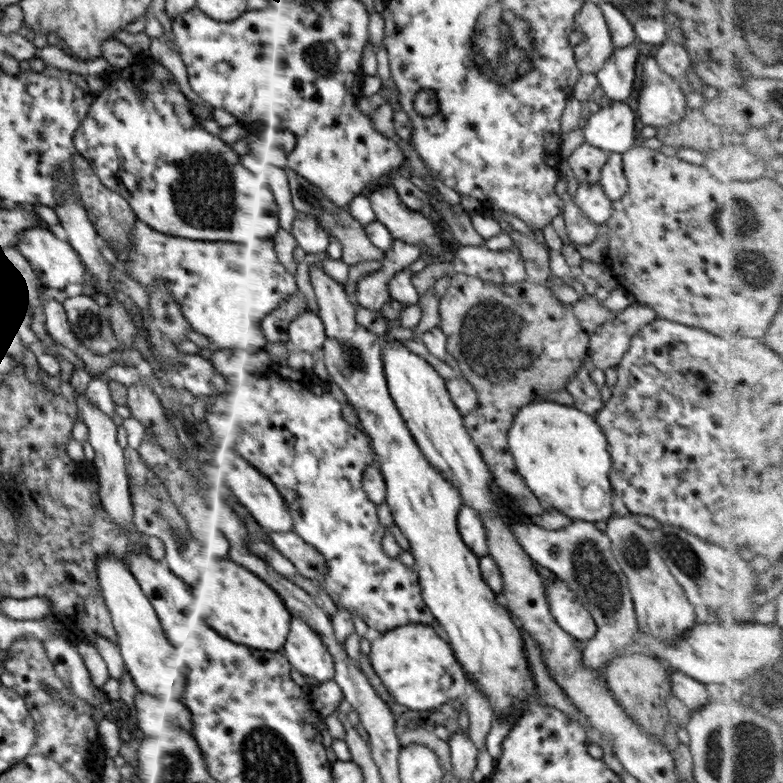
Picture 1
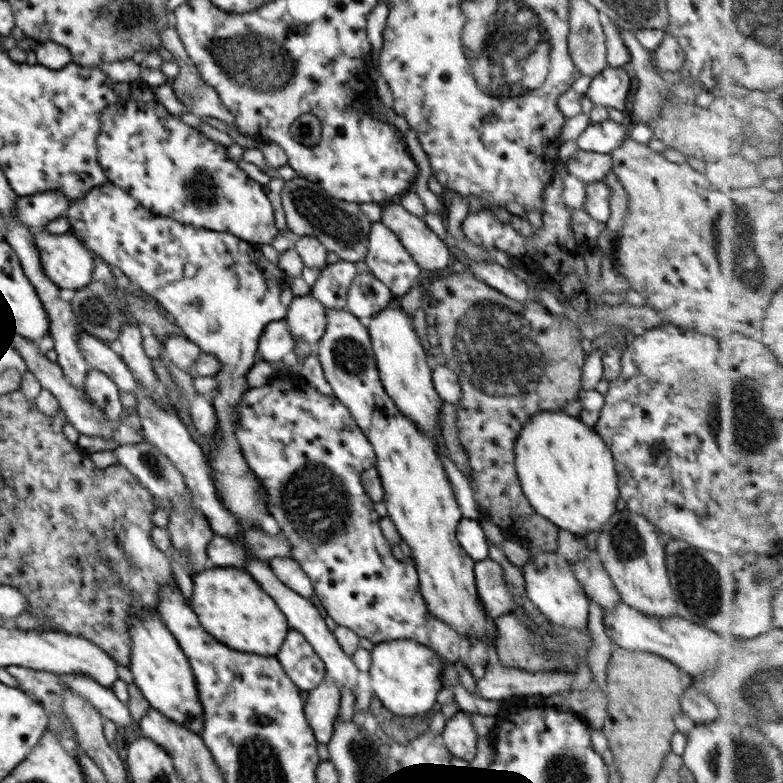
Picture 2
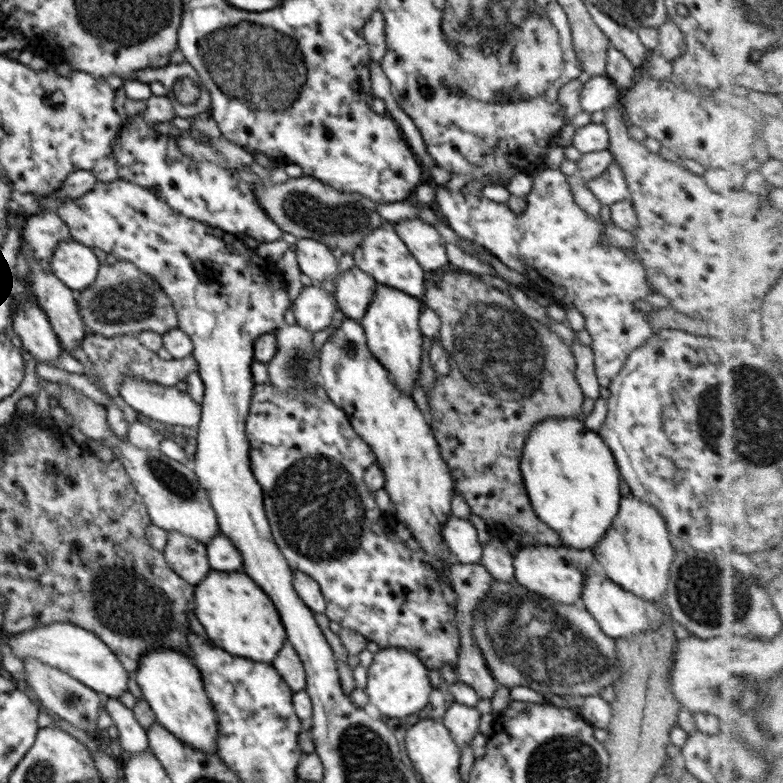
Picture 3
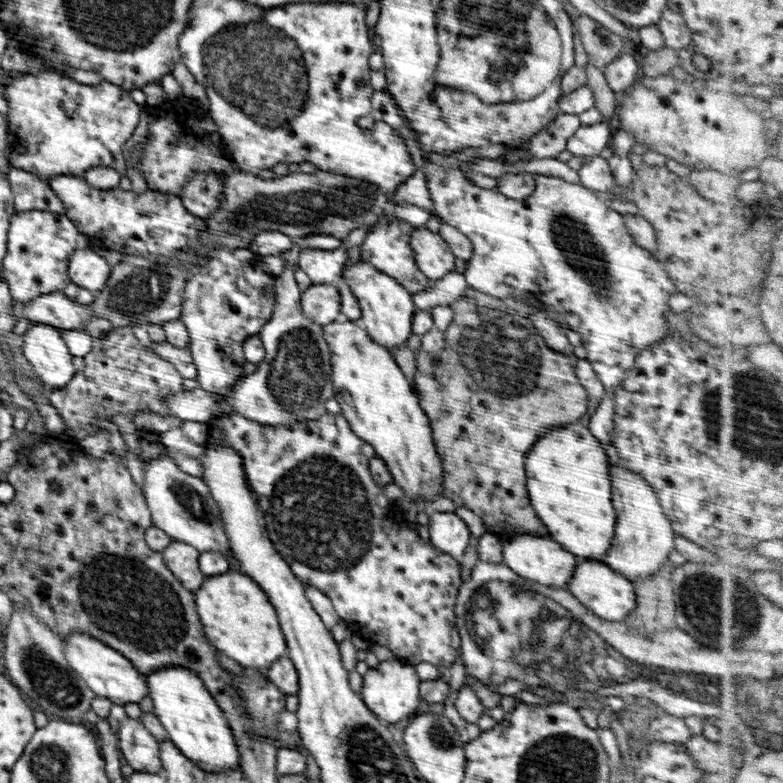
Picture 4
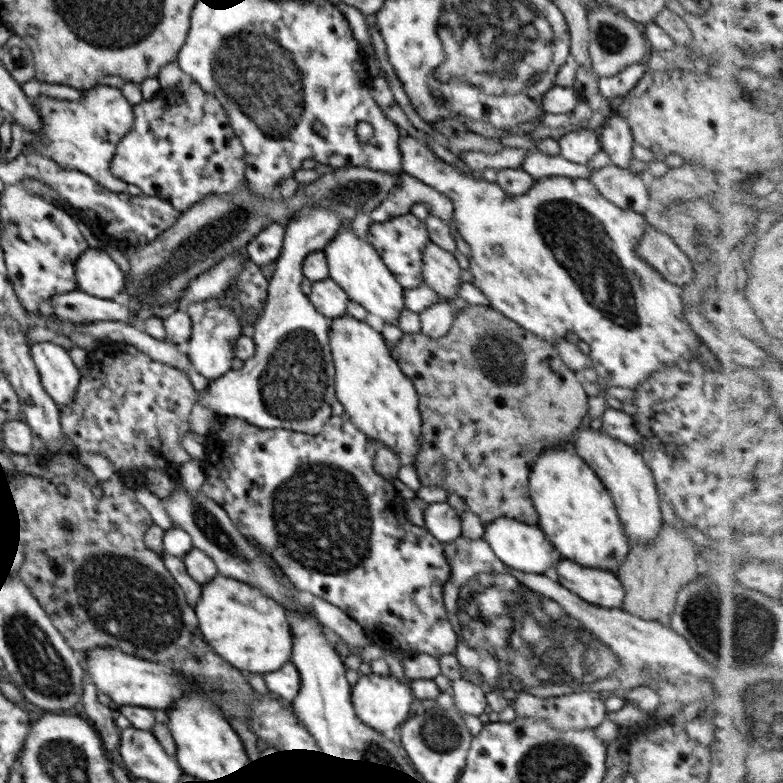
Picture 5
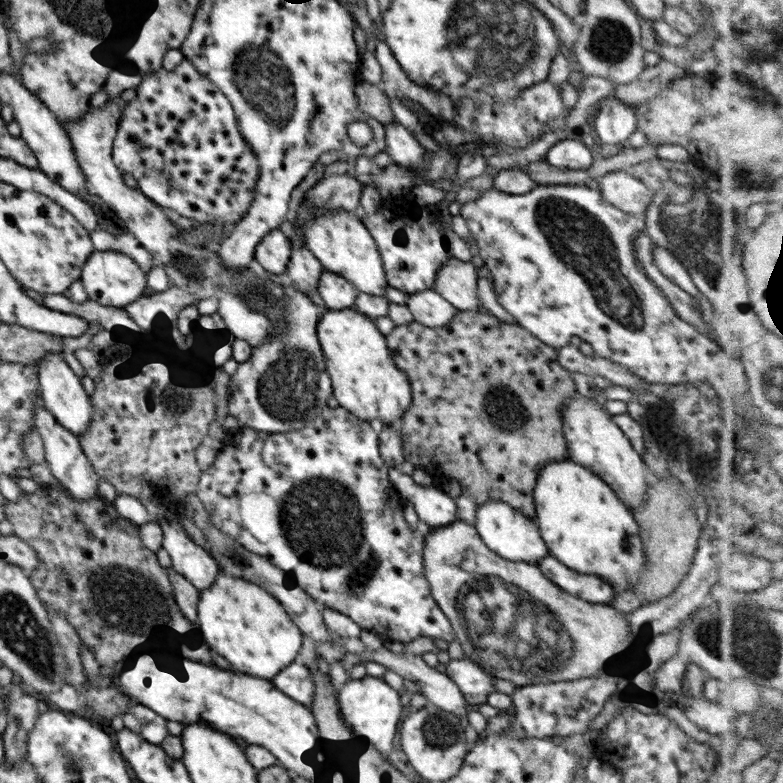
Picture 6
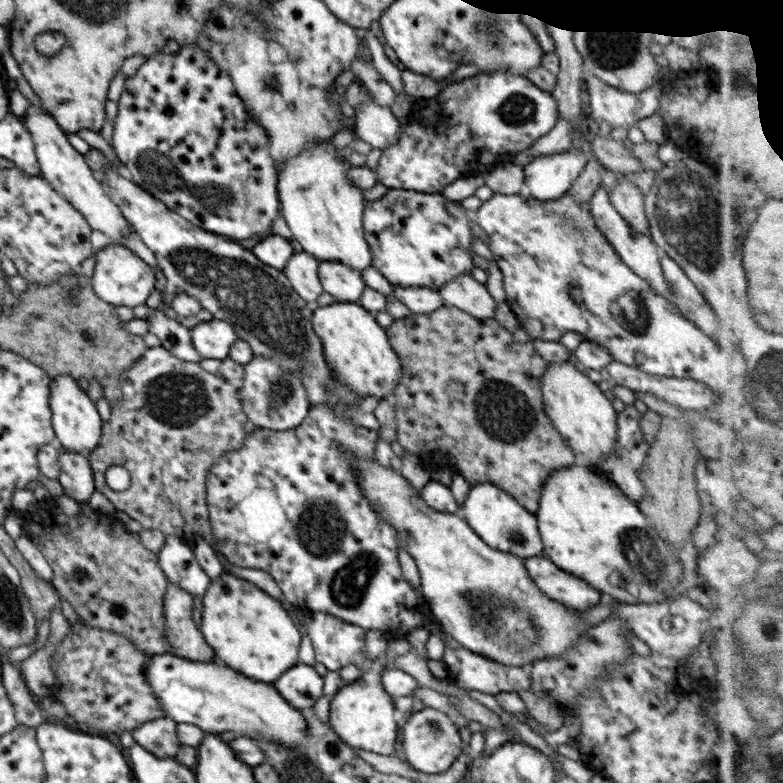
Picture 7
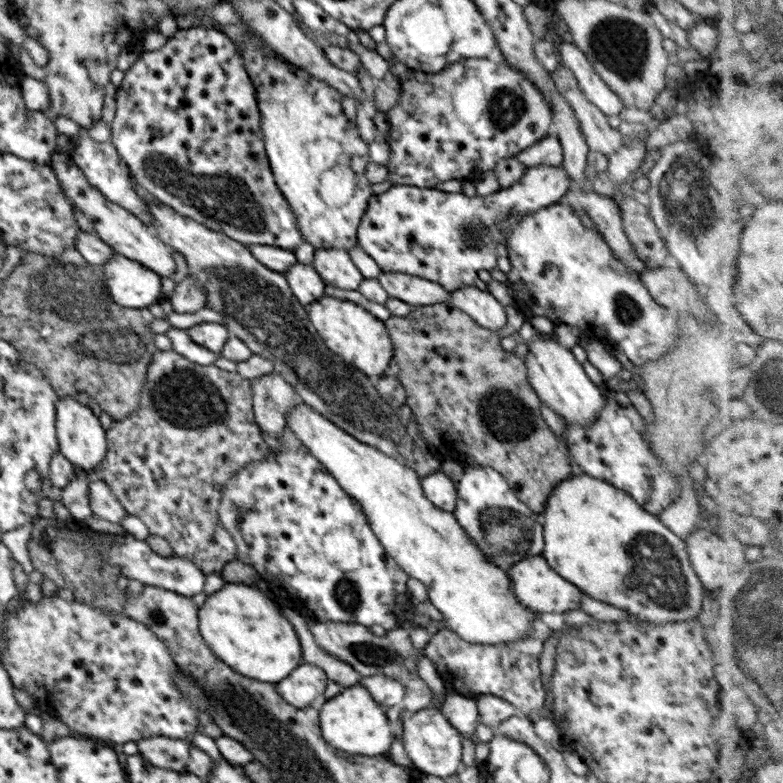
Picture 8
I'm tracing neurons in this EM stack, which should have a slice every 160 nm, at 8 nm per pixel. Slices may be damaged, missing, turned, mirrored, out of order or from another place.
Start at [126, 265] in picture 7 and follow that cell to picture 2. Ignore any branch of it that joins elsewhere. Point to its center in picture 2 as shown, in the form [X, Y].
[65, 260]

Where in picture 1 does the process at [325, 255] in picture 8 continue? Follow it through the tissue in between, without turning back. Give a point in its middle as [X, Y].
[308, 334]

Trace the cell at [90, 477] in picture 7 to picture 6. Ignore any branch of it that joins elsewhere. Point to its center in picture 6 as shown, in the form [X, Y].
[64, 453]

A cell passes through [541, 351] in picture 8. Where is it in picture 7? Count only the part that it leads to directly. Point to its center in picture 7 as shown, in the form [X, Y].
[576, 406]

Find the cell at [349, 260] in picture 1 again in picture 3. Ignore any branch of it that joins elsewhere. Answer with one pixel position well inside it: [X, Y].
[305, 208]

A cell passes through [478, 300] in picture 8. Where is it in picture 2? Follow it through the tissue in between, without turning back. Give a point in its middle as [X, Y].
[426, 247]

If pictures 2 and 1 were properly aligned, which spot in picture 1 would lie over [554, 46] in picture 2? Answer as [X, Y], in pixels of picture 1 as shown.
[555, 41]

